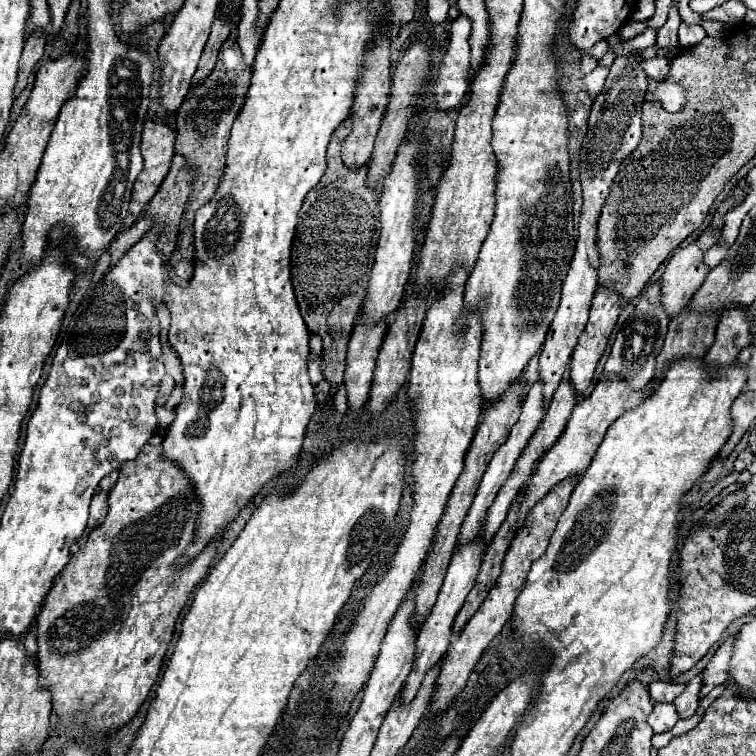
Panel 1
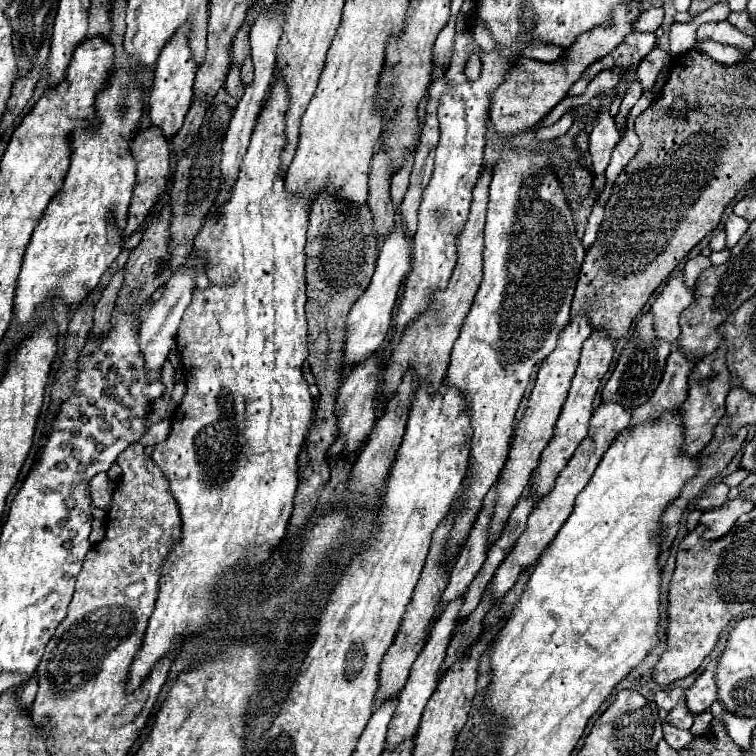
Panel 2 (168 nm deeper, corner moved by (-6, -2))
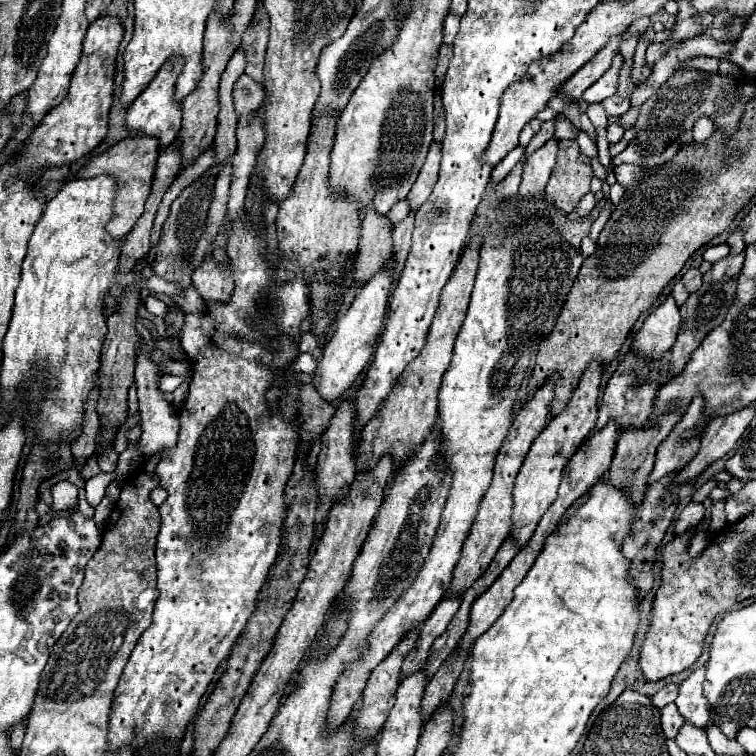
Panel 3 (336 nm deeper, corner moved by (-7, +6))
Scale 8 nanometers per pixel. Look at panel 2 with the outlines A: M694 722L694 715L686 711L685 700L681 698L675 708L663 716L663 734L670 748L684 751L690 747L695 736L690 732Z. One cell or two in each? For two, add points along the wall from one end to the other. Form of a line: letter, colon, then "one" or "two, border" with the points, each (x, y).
A: two, border (663, 721), (675, 727), (689, 730)

